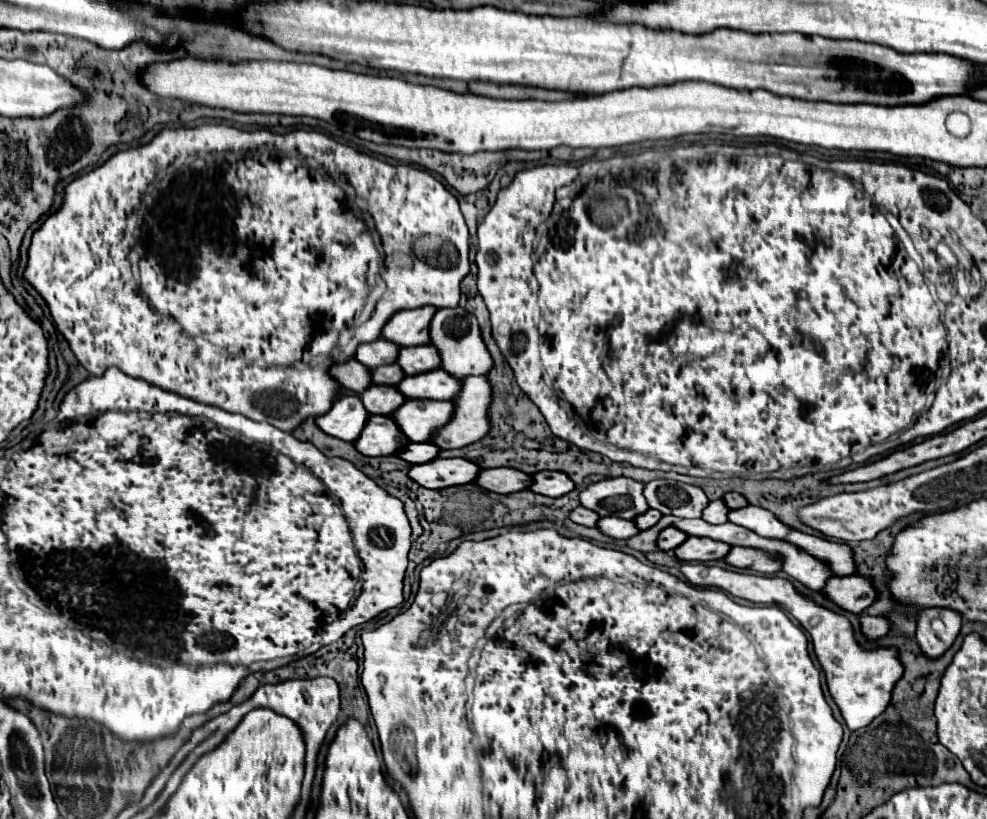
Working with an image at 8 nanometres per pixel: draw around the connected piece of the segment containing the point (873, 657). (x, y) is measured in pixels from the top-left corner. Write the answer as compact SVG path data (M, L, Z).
M696 562L682 564L680 570L692 586L720 588L730 596L744 598L754 604L776 604L782 610L786 610L788 614L792 614L804 626L804 630L812 636L812 644L816 648L816 658L824 668L830 696L836 702L836 706L840 708L842 718L846 720L850 730L868 726L890 704L892 688L904 672L904 668L898 660L896 648L862 650L854 638L854 630L852 630L852 624L848 622L848 618L818 606L814 600L802 598L794 590L794 586L784 578L740 574L740 572L724 570L720 566L704 566L704 564L696 564Z

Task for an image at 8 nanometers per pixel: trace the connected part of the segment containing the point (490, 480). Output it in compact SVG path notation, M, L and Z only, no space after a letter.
M490 468L490 470L480 470L476 476L474 484L480 486L486 492L496 492L496 494L512 494L528 488L532 478L520 470L514 468Z

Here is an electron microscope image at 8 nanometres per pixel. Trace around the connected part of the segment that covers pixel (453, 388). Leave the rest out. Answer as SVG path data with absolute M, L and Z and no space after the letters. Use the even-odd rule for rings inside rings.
M436 368L418 376L406 376L396 388L406 400L450 400L460 390L460 380Z

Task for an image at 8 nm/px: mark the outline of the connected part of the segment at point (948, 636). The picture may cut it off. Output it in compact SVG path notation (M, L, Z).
M926 608L918 614L916 642L926 658L940 658L956 640L962 616L948 608Z

